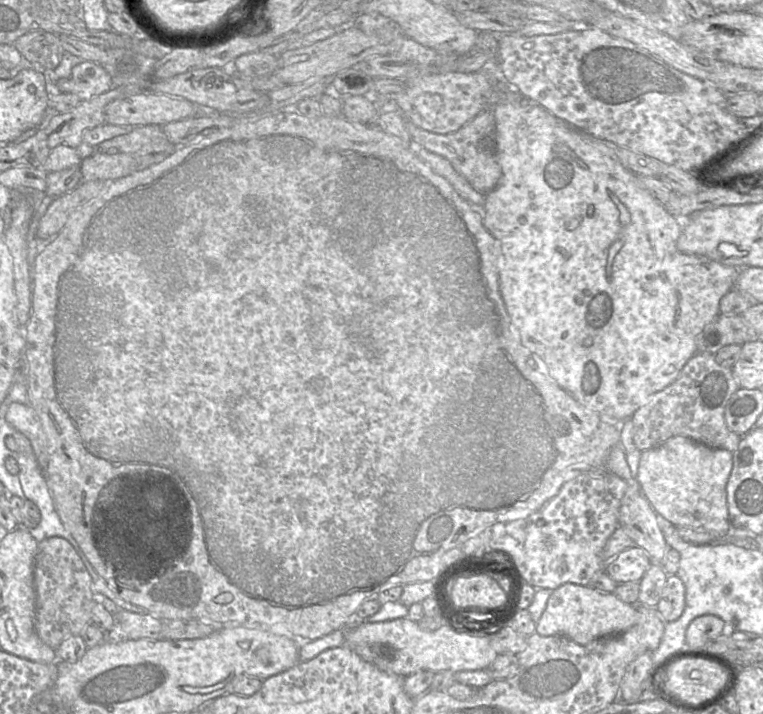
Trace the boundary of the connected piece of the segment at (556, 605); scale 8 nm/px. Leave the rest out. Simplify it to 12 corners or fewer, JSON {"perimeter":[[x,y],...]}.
{"perimeter":[[565,583],[536,623],[580,645],[625,632],[637,605]]}

